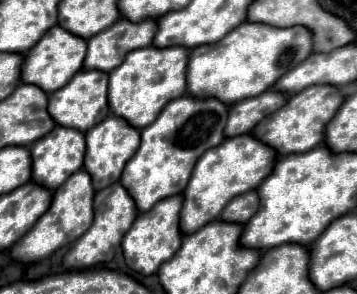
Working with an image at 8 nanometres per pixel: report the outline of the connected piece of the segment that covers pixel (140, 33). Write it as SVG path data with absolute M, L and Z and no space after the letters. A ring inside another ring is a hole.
M120 18L116 24L88 40L84 68L112 72L112 68L116 68L116 64L120 64L120 60L124 60L128 52L150 46L152 36L156 36L154 18L140 22Z

